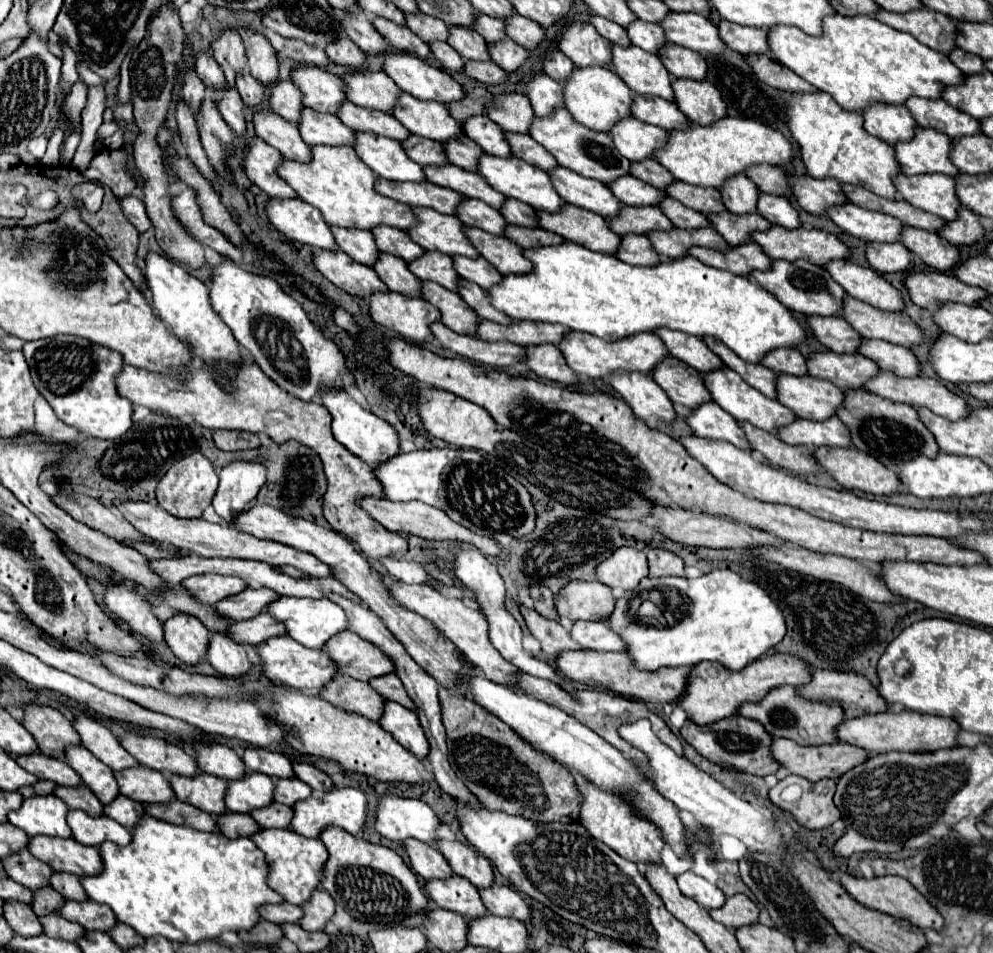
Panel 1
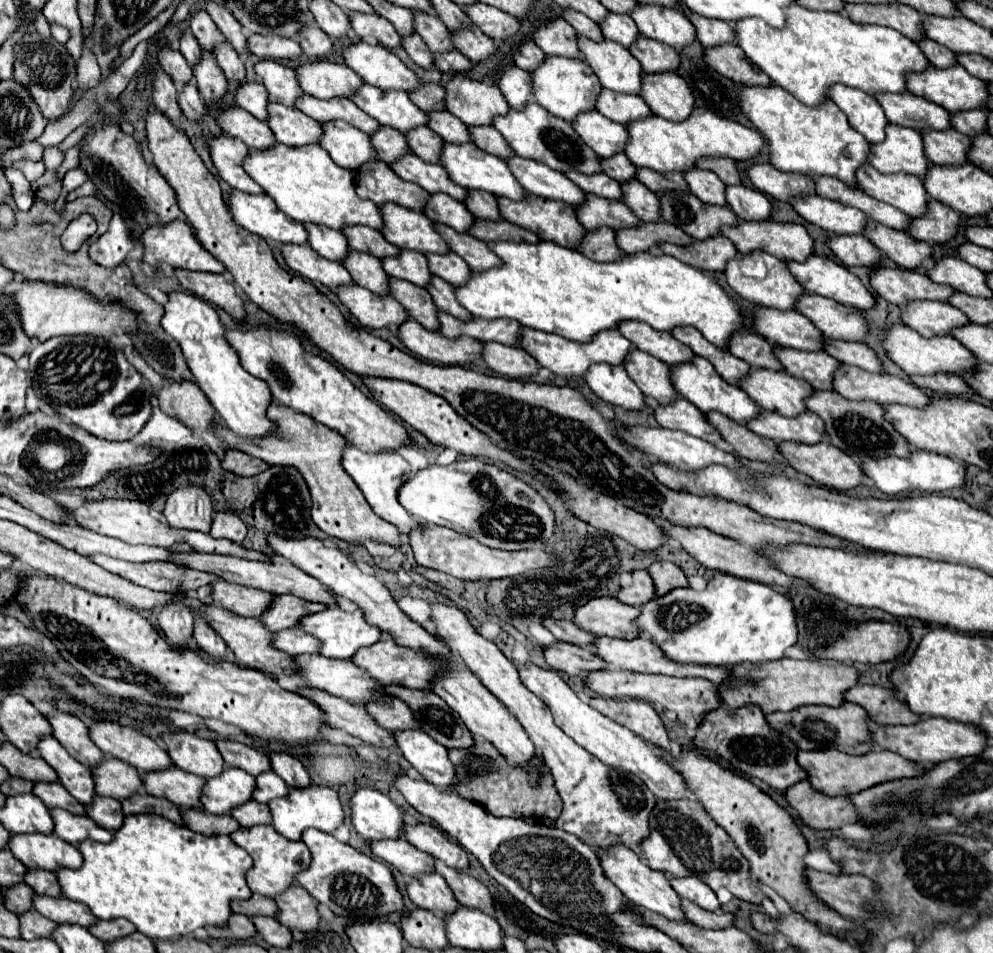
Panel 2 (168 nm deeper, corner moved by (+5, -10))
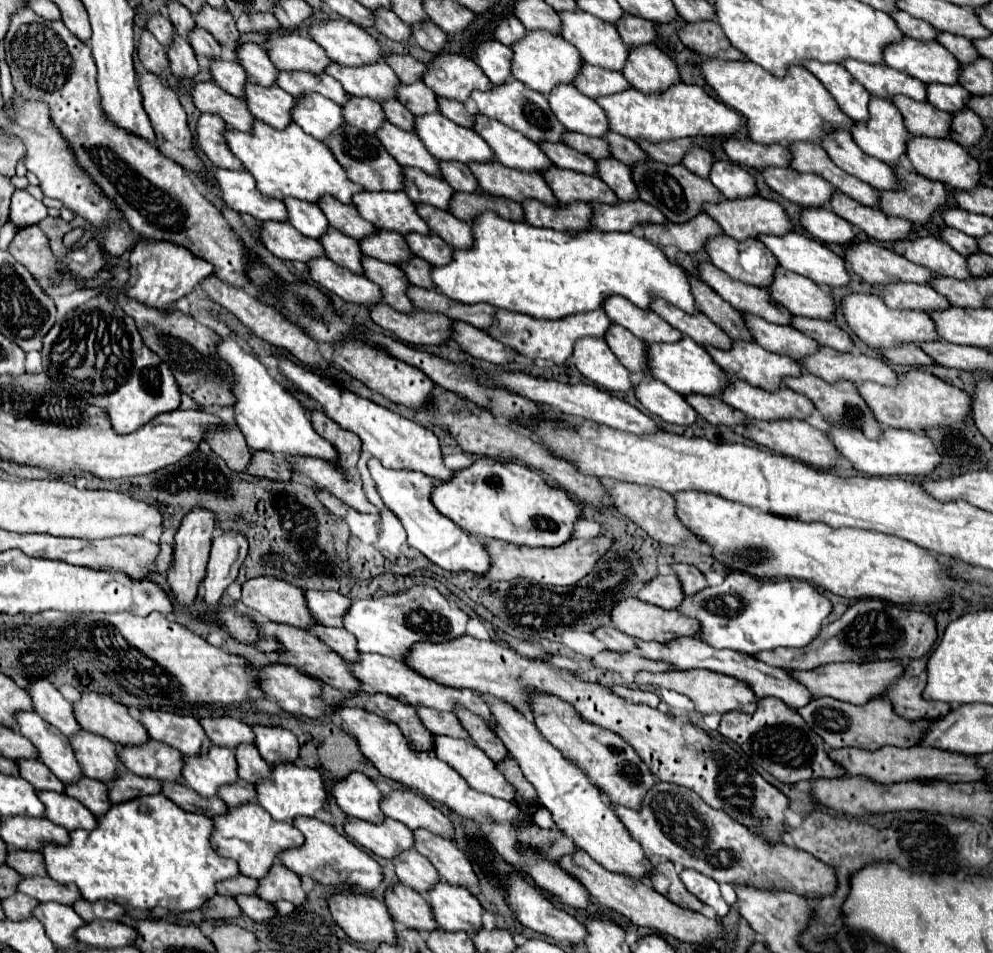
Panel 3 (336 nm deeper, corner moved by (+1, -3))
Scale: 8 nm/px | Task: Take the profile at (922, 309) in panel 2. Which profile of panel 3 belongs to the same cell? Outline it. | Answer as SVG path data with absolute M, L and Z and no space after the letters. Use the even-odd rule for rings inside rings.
M918 283L882 285L882 299L888 307L894 307L894 309L932 311L932 309L950 307L950 303L940 293L936 293L930 285L918 285Z

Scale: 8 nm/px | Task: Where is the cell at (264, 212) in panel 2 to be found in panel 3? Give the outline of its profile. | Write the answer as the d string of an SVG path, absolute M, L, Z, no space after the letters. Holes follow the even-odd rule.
M218 169L214 173L214 181L220 189L220 197L226 203L226 207L238 213L248 213L256 221L286 221L288 219L284 203L272 197L264 197L256 189L256 181L252 181L252 175L248 171Z

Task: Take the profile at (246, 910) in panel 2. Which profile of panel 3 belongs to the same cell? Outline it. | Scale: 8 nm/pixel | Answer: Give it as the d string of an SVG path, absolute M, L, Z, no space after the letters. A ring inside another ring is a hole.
M244 875L230 877L228 881L220 881L220 885L216 885L220 895L230 895L230 897L238 897L242 893L254 895L256 887L258 887L258 881L252 877L244 877Z

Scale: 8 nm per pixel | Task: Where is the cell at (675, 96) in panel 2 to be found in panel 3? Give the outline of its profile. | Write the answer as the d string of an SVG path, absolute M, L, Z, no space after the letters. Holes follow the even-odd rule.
M652 43L630 47L622 75L632 87L644 93L666 91L680 81L674 61Z

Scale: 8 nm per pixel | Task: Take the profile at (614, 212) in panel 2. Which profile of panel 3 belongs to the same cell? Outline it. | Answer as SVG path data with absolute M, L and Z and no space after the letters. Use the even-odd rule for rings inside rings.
M560 167L552 169L552 173L544 173L544 179L548 185L552 185L552 193L560 203L572 203L572 201L602 201L602 203L616 203L618 197L614 195L608 185L600 177L588 177L586 173L572 173L564 171Z

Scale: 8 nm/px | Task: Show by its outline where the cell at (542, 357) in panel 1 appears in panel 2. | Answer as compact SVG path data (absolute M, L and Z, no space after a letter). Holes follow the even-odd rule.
M486 342L484 344L484 360L486 364L502 376L508 378L530 378L532 374L538 374L538 370L542 368L534 356L528 356L528 352L524 352L518 346L504 346L498 342Z

